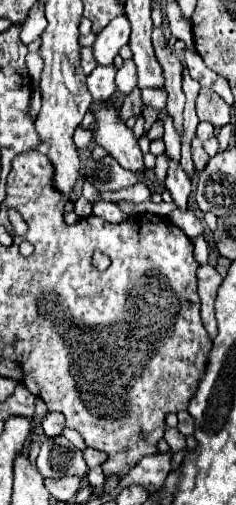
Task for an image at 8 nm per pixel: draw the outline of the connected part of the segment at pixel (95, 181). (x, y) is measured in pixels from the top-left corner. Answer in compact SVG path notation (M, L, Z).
M104 156L102 160L88 158L86 164L82 166L80 174L88 182L92 182L92 186L98 188L100 192L128 188L128 186L138 182L138 174L130 172L130 170L124 170L112 156Z

